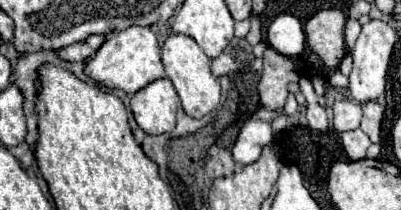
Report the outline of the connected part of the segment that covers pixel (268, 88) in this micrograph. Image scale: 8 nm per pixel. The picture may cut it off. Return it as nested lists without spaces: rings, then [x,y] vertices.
[[[267,47],[265,55],[263,55],[263,71],[261,71],[261,79],[259,79],[259,97],[261,97],[261,105],[269,111],[275,109],[283,109],[285,99],[289,95],[287,85],[291,81],[297,81],[297,67],[285,57],[279,55],[273,47]]]

